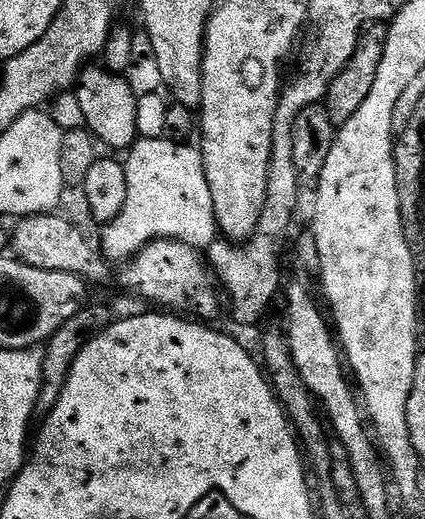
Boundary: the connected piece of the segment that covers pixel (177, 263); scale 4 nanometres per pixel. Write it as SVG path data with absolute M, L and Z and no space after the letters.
M159 238L144 246L138 254L126 259L123 271L118 271L117 280L127 290L139 290L143 298L156 302L156 307L190 316L195 320L211 320L223 305L221 290L215 271L196 247L176 242L174 238Z

